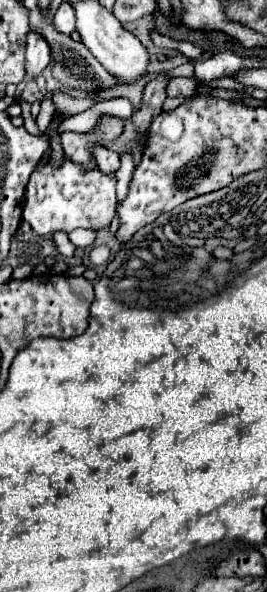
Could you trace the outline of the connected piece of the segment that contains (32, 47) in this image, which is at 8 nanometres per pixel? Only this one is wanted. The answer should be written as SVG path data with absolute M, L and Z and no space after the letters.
M28 32L28 46L26 46L26 72L38 76L50 64L50 44L40 36L40 32Z

